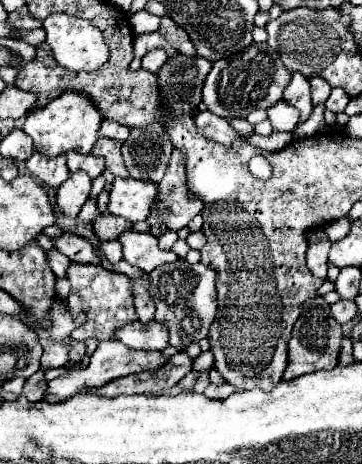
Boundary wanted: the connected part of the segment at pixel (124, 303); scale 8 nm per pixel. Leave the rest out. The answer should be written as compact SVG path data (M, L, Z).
M71 263L69 271L67 271L67 279L71 281L71 293L67 299L67 303L69 303L67 307L73 317L79 317L81 313L85 315L85 323L81 327L73 329L73 333L71 333L71 337L75 341L85 341L85 339L111 341L111 339L115 339L115 329L137 319L131 281L127 275L107 271L101 265Z

